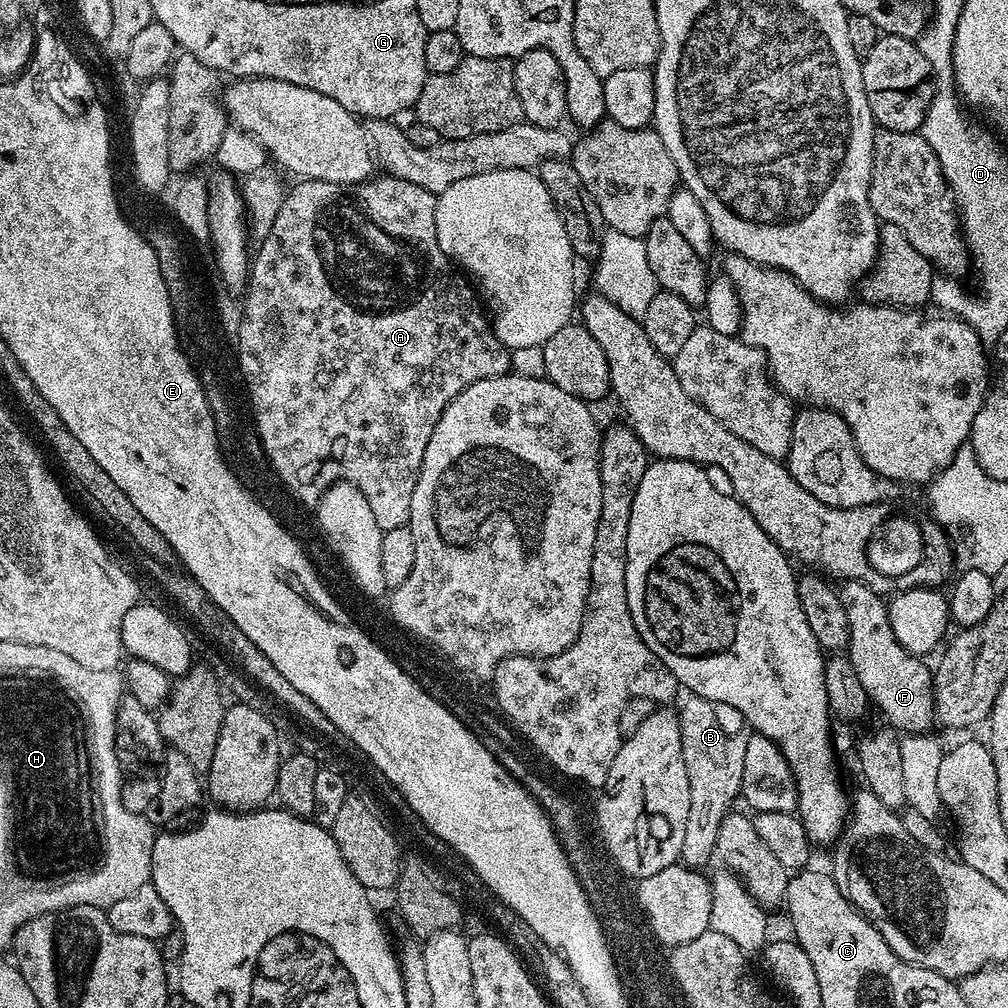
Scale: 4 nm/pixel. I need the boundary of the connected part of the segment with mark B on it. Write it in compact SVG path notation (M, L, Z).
M689 695L687 699L678 708L682 758L686 762L686 778L690 778L690 818L686 818L686 838L680 860L687 867L700 870L708 859L713 859L718 826L733 807L732 799L740 796L750 732L744 715L734 706L701 696Z

